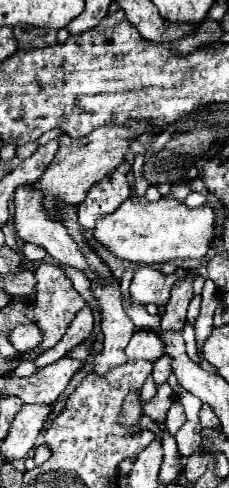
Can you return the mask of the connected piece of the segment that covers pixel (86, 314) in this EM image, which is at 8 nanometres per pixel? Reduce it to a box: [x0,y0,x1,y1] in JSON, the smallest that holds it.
[34,306,94,366]

